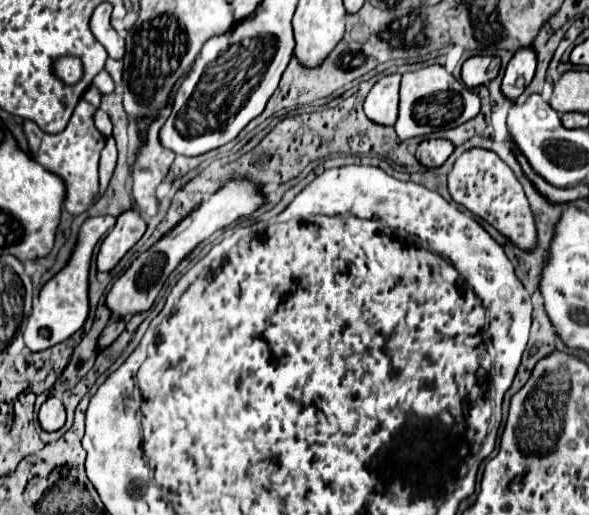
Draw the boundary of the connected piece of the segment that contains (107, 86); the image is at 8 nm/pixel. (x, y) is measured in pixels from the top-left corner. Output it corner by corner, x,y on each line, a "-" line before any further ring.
102,70
100,74
96,74
96,78
94,78
94,82
92,82
102,94
110,94
110,92
114,92
114,80
110,78
110,74
106,72
106,70

